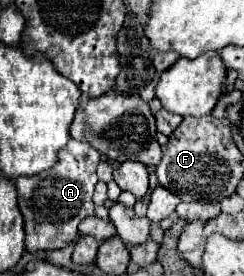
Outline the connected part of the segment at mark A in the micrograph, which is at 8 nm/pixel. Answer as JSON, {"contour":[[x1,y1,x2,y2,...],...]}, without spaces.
{"contour":[[68,140,68,144,58,152,58,162,52,170,34,174,30,178,16,178,18,188,18,206,24,216,26,230,26,248,28,250,56,250,78,238,78,224,86,216,94,214,94,186,96,166,100,154,86,142]]}

